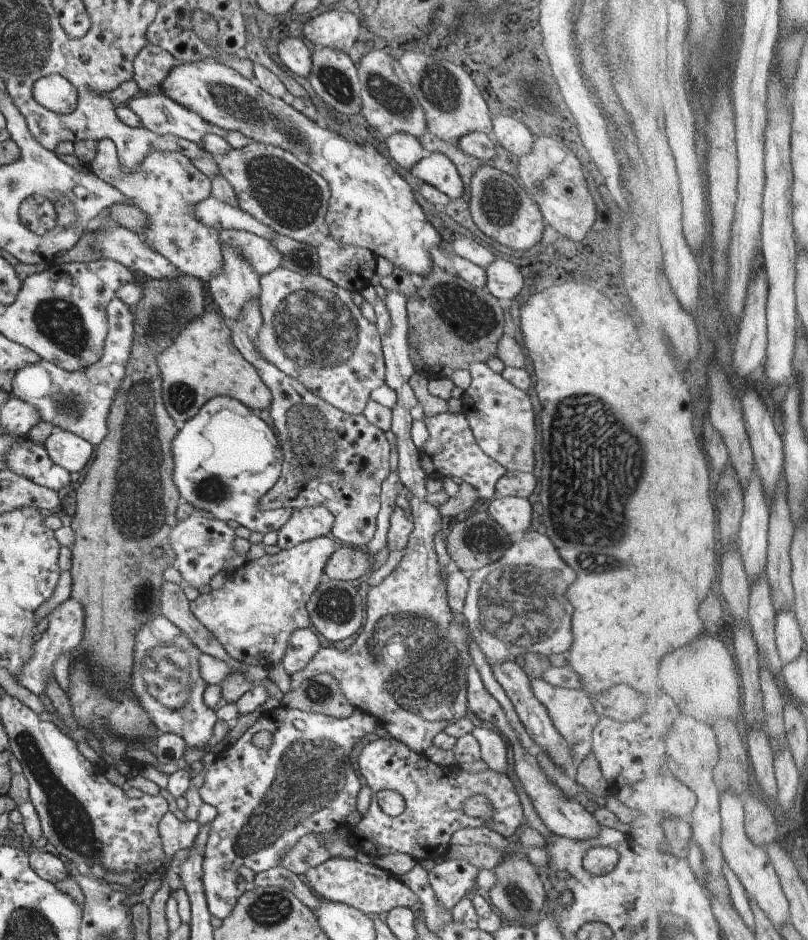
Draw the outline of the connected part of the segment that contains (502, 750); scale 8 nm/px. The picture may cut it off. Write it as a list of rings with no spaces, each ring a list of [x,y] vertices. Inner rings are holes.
[[[477,722],[472,734],[479,742],[481,759],[486,762],[488,769],[500,774],[506,774],[509,769],[506,762],[508,748],[500,733],[488,728],[481,728]]]

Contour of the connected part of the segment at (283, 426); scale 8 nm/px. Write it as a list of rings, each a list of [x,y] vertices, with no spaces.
[[[258,300],[251,301],[242,310],[236,322],[230,324],[233,343],[240,354],[259,372],[262,382],[270,389],[270,416],[278,432],[278,444],[282,449],[282,472],[278,482],[259,500],[262,509],[272,510],[284,507],[301,509],[322,505],[334,515],[333,534],[344,544],[365,548],[375,533],[378,511],[381,507],[381,484],[391,471],[389,465],[392,448],[385,432],[370,424],[363,414],[351,415],[332,406],[328,401],[307,389],[297,378],[282,372],[277,366],[262,358],[254,340],[263,323]]]

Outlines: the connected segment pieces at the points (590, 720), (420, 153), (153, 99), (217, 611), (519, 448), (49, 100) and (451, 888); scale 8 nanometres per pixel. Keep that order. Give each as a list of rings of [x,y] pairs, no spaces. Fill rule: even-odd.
[[[542,679],[531,680],[532,692],[536,698],[547,708],[555,729],[564,737],[573,752],[576,766],[580,764],[592,752],[591,734],[594,725],[598,722],[599,715],[593,707],[590,696],[580,689],[565,689],[550,684]]]
[[[395,132],[385,137],[388,154],[402,168],[411,168],[426,155],[426,148],[412,133]]]
[[[140,93],[130,100],[129,104],[140,117],[143,126],[156,134],[174,135],[202,147],[203,138],[210,132],[210,124],[201,116],[166,95]]]
[[[318,537],[301,542],[294,548],[280,551],[275,555],[264,555],[258,560],[246,562],[246,567],[237,570],[235,576],[227,576],[222,588],[212,589],[209,593],[199,594],[197,599],[189,601],[194,616],[213,632],[224,650],[231,657],[238,657],[248,664],[260,664],[271,669],[282,662],[289,645],[290,637],[298,629],[308,629],[311,616],[307,602],[317,586],[325,577],[325,566],[338,545],[332,538]]]
[[[475,361],[468,371],[471,384],[463,392],[461,412],[468,419],[477,445],[506,471],[532,472],[536,424],[530,397],[501,373],[494,372],[484,361]]]
[[[52,74],[32,84],[34,100],[44,108],[61,115],[73,113],[77,107],[77,90],[66,77]]]
[[[448,860],[434,865],[429,872],[436,900],[446,909],[452,910],[477,884],[479,870],[466,860]]]

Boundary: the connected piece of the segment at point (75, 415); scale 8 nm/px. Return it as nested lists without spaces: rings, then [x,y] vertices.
[[[114,297],[107,306],[107,337],[102,358],[96,364],[75,373],[57,367],[47,360],[27,364],[15,372],[10,395],[35,407],[42,421],[81,436],[94,446],[99,445],[109,431],[108,415],[122,379],[127,373],[127,362],[134,338],[134,323],[135,316],[130,313],[128,305]]]

